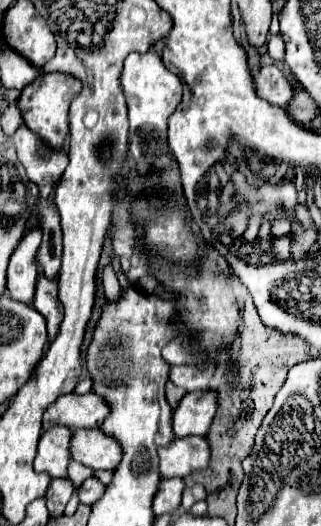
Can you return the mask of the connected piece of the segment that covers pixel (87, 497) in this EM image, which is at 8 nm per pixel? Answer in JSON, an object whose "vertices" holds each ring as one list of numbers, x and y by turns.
{"vertices":[[88,478,78,490,78,500,80,504,94,504,100,494,104,494,104,486,96,478]]}

